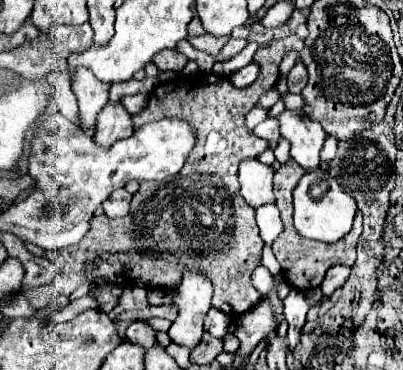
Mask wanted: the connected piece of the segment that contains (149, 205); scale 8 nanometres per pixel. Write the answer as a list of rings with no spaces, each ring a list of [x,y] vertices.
[[[291,35],[291,37],[279,39],[279,41],[271,41],[267,47],[259,47],[255,53],[255,61],[259,65],[259,77],[255,79],[255,83],[251,83],[245,89],[235,87],[227,77],[199,71],[199,73],[189,75],[185,79],[159,83],[149,93],[149,101],[147,101],[145,109],[139,115],[131,117],[133,127],[137,129],[139,125],[145,125],[147,121],[169,119],[169,117],[171,119],[185,119],[195,129],[195,135],[197,135],[197,143],[195,143],[193,151],[189,153],[189,159],[185,161],[183,169],[175,175],[175,179],[141,181],[139,191],[133,195],[129,215],[117,217],[117,219],[109,219],[107,215],[95,215],[91,219],[91,229],[89,229],[87,237],[79,245],[71,245],[71,247],[61,249],[61,251],[45,251],[45,249],[35,247],[33,253],[49,257],[59,267],[59,275],[49,285],[25,291],[25,295],[29,297],[33,307],[41,309],[41,307],[47,307],[49,301],[55,300],[58,296],[71,295],[79,287],[79,283],[85,279],[85,263],[87,261],[95,263],[95,267],[97,267],[93,273],[93,281],[97,281],[97,283],[101,283],[101,281],[113,283],[115,279],[121,277],[121,279],[131,279],[133,283],[145,287],[145,289],[151,289],[151,287],[173,289],[181,279],[179,267],[173,261],[175,255],[181,255],[183,265],[195,263],[197,267],[201,267],[209,273],[209,277],[213,279],[213,285],[215,285],[213,307],[227,313],[231,319],[237,319],[239,315],[243,315],[245,311],[249,311],[253,305],[259,303],[261,295],[251,285],[251,271],[255,269],[255,265],[261,263],[263,239],[261,239],[259,227],[255,223],[255,209],[251,205],[247,205],[245,199],[241,199],[241,193],[237,187],[237,167],[239,167],[241,159],[259,157],[269,147],[269,143],[245,129],[243,115],[259,101],[259,97],[265,91],[275,87],[275,83],[279,81],[281,59],[291,51],[293,41],[295,41],[295,37]]]

